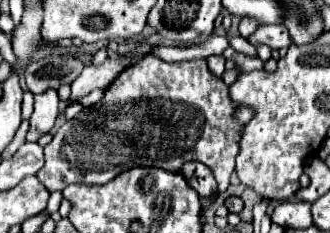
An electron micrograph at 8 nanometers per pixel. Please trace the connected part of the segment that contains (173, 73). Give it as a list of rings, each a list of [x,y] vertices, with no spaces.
[[[149,55],[149,57],[145,57],[143,61],[135,63],[133,67],[127,67],[127,69],[105,89],[105,95],[103,95],[103,99],[101,99],[99,103],[95,103],[93,107],[85,107],[75,119],[69,119],[69,121],[53,135],[51,143],[45,145],[45,165],[43,165],[43,169],[37,173],[37,177],[39,177],[39,181],[53,193],[53,191],[63,191],[65,185],[69,185],[69,183],[95,183],[95,185],[103,185],[103,183],[111,181],[113,177],[117,177],[121,171],[127,171],[127,169],[131,169],[131,167],[161,167],[161,169],[167,169],[167,171],[179,171],[181,165],[187,163],[187,161],[201,161],[201,163],[205,163],[205,165],[213,171],[213,175],[215,175],[215,179],[217,179],[217,183],[219,183],[217,193],[225,193],[225,189],[229,187],[229,177],[231,177],[231,173],[233,173],[233,169],[235,169],[235,157],[237,157],[237,153],[239,153],[239,145],[237,145],[237,143],[239,143],[239,137],[241,137],[241,131],[243,131],[243,127],[235,123],[233,111],[235,111],[235,105],[233,105],[233,101],[229,99],[229,87],[221,81],[221,77],[213,75],[213,73],[207,69],[207,61],[205,61],[205,59],[193,59],[193,61],[181,61],[181,63],[167,63],[167,61],[163,61],[163,59],[159,59],[159,57]]]

